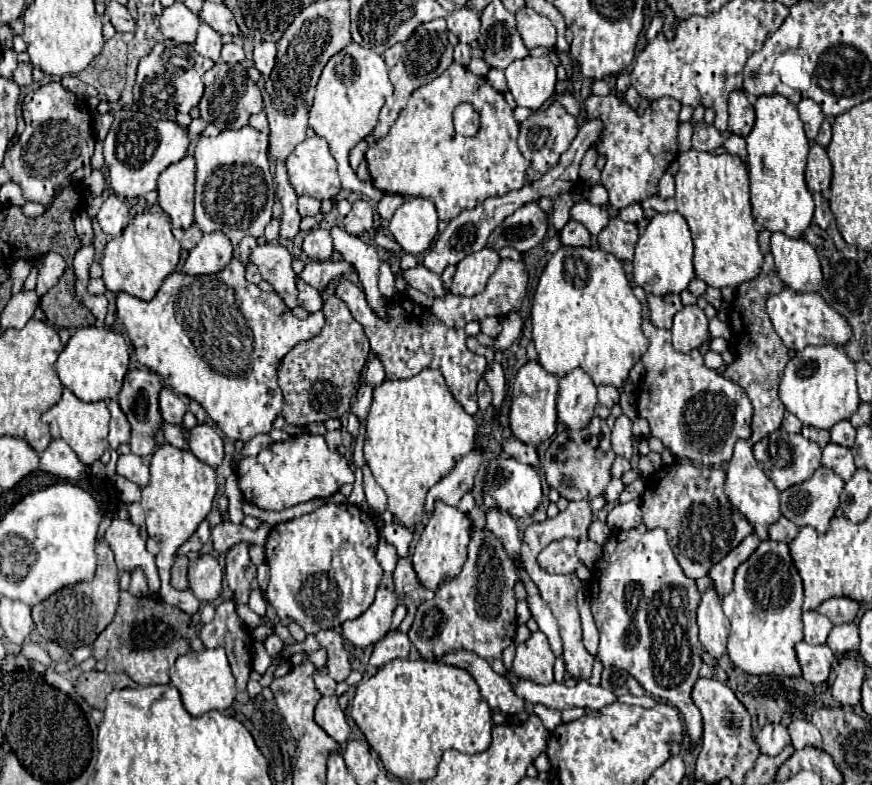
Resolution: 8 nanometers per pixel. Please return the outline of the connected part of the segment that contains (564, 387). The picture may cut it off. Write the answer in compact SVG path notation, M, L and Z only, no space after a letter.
M576 368L560 378L556 402L558 422L566 424L572 430L582 430L594 416L594 406L596 406L596 386L584 370Z

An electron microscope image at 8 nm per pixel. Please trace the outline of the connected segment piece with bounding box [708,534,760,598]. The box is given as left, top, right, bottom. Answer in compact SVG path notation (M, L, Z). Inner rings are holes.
M750 534L746 536L724 560L720 560L712 570L710 570L710 578L716 586L716 592L720 598L724 598L730 590L732 590L732 580L734 580L734 572L736 568L746 562L750 558L750 554L758 548L760 540L756 538L756 534Z

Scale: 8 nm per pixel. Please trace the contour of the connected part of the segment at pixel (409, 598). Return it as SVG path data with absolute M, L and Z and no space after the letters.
M398 558L396 570L394 570L394 586L396 586L396 594L402 598L404 606L408 608L406 618L400 624L400 632L408 632L416 614L416 608L428 598L433 598L435 592L429 590L420 584L412 562L408 558Z

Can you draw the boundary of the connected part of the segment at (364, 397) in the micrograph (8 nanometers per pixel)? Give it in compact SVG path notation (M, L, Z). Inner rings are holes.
M362 384L362 388L358 390L358 396L356 396L356 400L354 400L350 412L362 422L362 420L366 420L366 416L368 416L370 404L372 404L372 388L366 386L366 384Z

